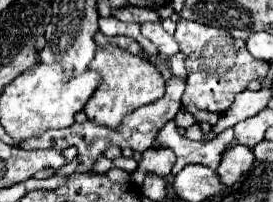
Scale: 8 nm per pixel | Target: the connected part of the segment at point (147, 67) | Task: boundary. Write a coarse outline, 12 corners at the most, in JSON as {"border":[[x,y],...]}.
{"border":[[99,47],[89,69],[99,91],[89,121],[115,129],[165,95],[155,65],[119,47]]}

